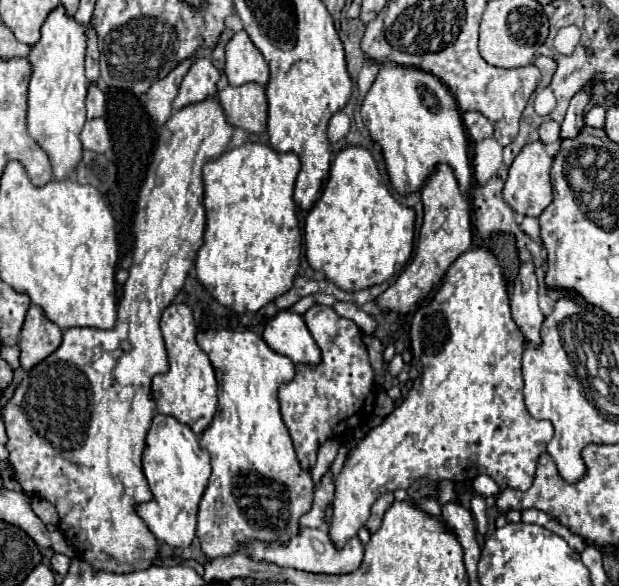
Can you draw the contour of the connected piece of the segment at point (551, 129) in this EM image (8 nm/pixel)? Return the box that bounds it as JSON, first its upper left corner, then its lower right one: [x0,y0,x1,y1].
[538,120,560,144]

